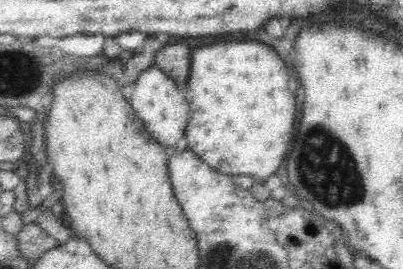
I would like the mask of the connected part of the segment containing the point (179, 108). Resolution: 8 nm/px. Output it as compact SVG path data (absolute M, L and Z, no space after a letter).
M153 65L139 74L134 81L134 92L130 98L130 104L140 121L144 123L144 128L166 149L175 146L177 141L185 136L189 119L188 101L175 80L162 69Z

